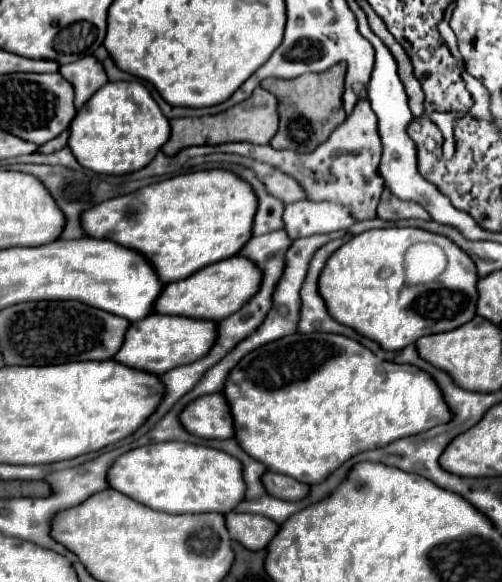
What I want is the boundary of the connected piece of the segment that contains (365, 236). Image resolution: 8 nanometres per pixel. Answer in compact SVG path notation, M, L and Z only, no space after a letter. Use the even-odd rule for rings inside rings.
M380 228L354 236L326 262L318 284L332 318L376 340L384 350L402 350L422 336L454 330L470 322L478 308L478 272L472 258L446 236L420 228ZM414 242L434 242L448 256L446 272L432 284L412 286L404 278L404 252Z

